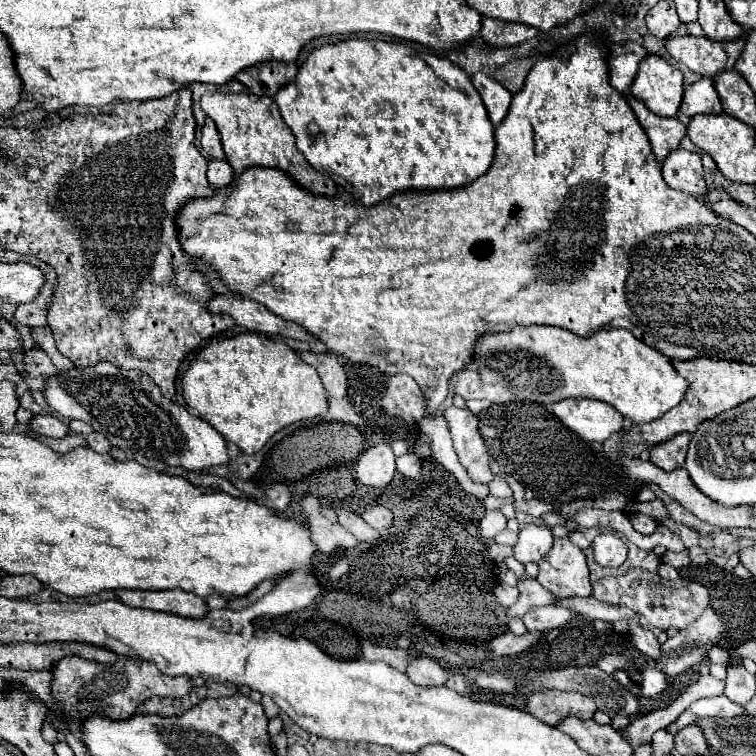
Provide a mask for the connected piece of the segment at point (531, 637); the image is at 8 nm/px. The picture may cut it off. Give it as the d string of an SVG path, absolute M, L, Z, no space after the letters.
M509 632L493 638L493 642L489 644L489 652L493 656L511 656L511 654L519 654L523 650L529 650L529 646L533 646L537 640L539 640L541 634L533 634L533 632L527 632L525 636L513 636Z

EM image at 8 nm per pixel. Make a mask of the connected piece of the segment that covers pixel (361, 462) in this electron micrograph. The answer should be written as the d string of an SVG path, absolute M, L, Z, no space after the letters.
M387 442L365 448L357 458L357 478L365 486L383 488L393 480L395 474L395 456Z

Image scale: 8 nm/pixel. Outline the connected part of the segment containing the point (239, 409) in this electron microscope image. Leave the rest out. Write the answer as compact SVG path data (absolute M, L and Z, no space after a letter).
M255 332L213 340L201 348L185 370L181 386L187 406L195 410L207 424L211 424L221 436L225 436L227 442L237 444L245 454L259 452L263 444L281 428L305 418L317 418L327 410L327 392L315 368L305 364L285 342L275 342Z

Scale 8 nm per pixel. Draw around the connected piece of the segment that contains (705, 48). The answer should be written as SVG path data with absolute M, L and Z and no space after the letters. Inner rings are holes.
M671 36L665 40L665 48L669 56L677 62L683 62L691 72L701 78L717 78L719 74L733 70L735 60L739 58L745 44L745 36L731 44L715 44L705 36L695 38L687 36Z

